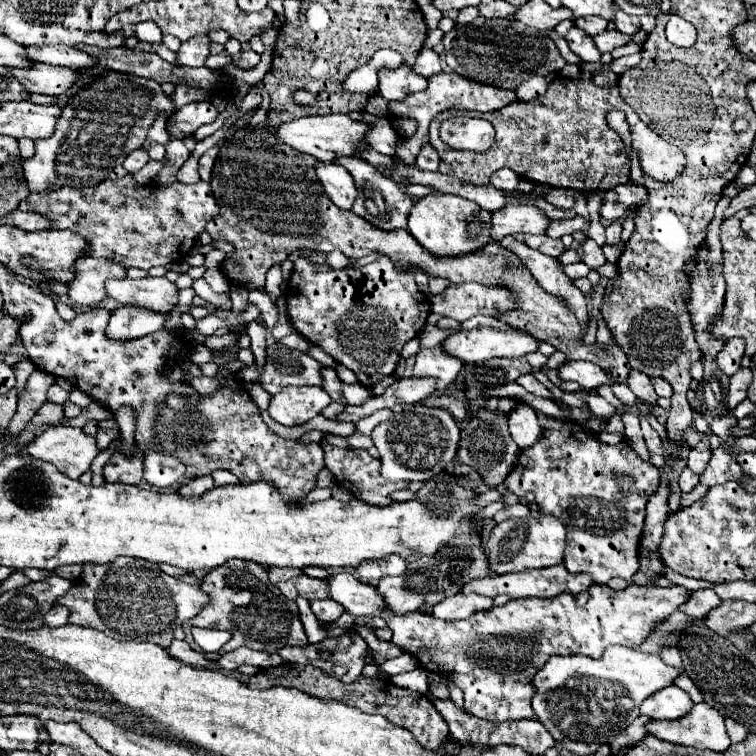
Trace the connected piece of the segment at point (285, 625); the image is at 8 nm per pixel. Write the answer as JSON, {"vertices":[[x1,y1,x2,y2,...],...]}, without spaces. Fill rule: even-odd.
{"vertices":[[229,560,227,564,209,570,203,576,201,590,211,598,205,608,187,620,183,624,185,630,185,642,199,654,203,654,207,660,219,660,223,652,233,652,241,646,247,646,251,650,267,650,267,652,277,652,285,646,305,646,307,636,303,632,303,626,299,624,299,610,295,600,289,600,281,594,277,586,269,582,267,568,253,564,249,560],[201,626,201,628,217,628,217,630,227,630,233,634,229,644,223,648,223,652,207,654,203,652,191,638,191,628]]}

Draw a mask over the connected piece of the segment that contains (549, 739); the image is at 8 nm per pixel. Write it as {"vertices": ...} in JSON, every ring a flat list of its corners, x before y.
{"vertices":[[431,696,433,706,437,708,437,712,441,712,441,716,445,718,445,722,449,724,449,734,455,740,461,740,461,744,471,742,471,744,483,744,483,746,497,746,497,744,509,744,509,746,521,746,527,754,543,754,547,748,555,746,553,736,545,730,545,726,539,720,519,720,513,724,489,724,489,720,477,720,477,716,469,716,465,710,457,708,453,704,451,698,441,700]]}

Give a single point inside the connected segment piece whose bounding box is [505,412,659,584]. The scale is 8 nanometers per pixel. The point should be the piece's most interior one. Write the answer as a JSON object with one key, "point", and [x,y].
{"point":[599,492]}

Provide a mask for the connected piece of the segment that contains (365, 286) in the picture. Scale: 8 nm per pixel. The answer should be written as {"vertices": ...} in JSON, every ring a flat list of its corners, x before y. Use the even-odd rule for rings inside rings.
{"vertices":[[299,256,295,260,295,270,289,278,287,310,297,332,301,332,311,344,321,346,339,364,353,370,357,380,367,388,393,374,401,360,403,344,423,330,431,312,427,296,415,284,415,276,409,270,395,266,395,262,387,256,379,256,375,262,363,268,341,270,333,270,327,262,313,264,311,260]]}

